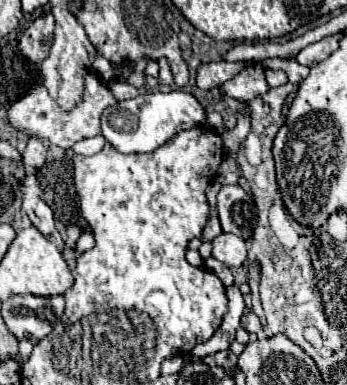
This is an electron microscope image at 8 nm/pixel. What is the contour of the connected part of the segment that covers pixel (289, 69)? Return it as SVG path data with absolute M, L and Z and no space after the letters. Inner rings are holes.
M273 58L273 60L263 60L263 66L265 68L275 68L275 70L285 70L289 80L299 84L307 74L309 74L309 68L307 66L301 66L295 58L289 58L289 60L283 60L283 58Z

